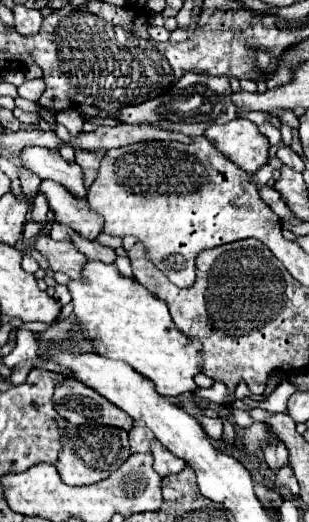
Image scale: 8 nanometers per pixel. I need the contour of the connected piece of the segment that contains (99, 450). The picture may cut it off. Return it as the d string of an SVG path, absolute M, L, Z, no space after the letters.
M81 424L81 426L65 426L65 440L61 442L61 458L55 468L61 480L69 486L87 486L99 480L105 480L113 474L127 458L129 458L129 440L127 432L119 428L97 428L97 424Z

